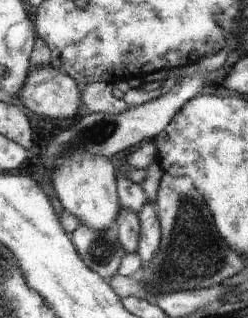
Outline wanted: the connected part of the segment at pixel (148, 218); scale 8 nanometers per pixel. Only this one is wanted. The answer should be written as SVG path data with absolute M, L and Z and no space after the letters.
M147 203L143 210L137 214L140 222L140 233L137 253L141 257L142 263L151 263L155 253L159 251L161 245L161 231L156 205Z

